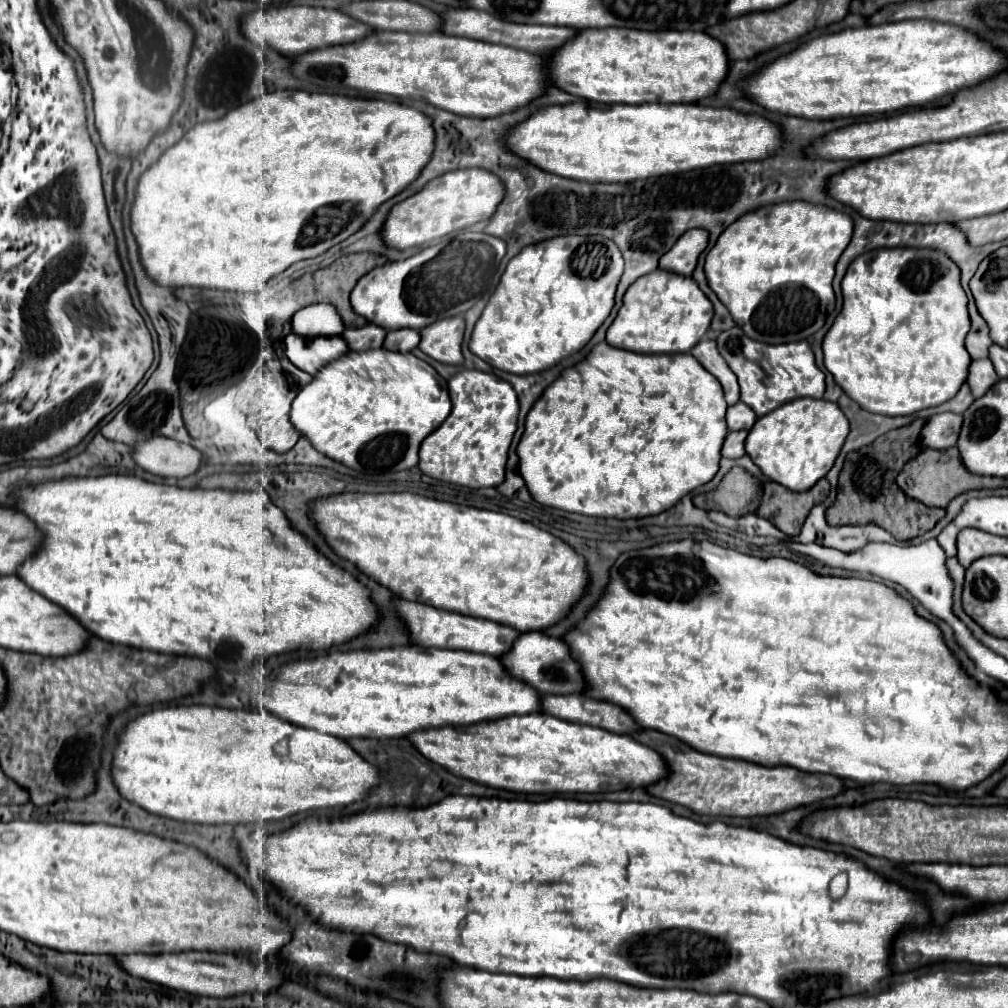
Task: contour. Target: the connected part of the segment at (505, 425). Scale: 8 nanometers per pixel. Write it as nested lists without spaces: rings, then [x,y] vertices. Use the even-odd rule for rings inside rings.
[[[460,371],[448,381],[452,413],[420,447],[420,471],[428,477],[472,489],[498,487],[504,481],[508,449],[518,429],[518,397],[508,381],[484,371]]]

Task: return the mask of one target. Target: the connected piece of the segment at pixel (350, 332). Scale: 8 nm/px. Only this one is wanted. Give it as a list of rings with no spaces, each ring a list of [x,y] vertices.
[[[368,323],[364,327],[358,329],[346,329],[342,333],[342,337],[346,339],[348,347],[352,351],[366,351],[366,349],[378,349],[384,345],[384,337],[386,337],[386,329],[382,329],[380,325]]]

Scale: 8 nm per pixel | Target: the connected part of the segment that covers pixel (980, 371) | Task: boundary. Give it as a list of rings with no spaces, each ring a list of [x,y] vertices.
[[[978,359],[970,363],[970,373],[968,373],[968,385],[972,389],[972,395],[978,399],[982,397],[1000,377],[996,375],[992,361],[990,359]]]

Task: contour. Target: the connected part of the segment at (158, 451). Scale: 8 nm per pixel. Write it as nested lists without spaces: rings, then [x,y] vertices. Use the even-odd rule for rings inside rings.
[[[154,437],[134,447],[134,461],[148,473],[180,479],[196,473],[204,463],[204,455],[186,443]]]

